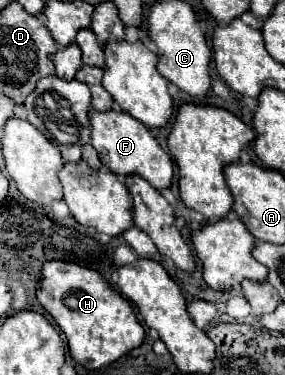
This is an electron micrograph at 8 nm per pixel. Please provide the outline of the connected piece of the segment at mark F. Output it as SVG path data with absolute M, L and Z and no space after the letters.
M90 109L90 125L92 125L92 147L98 151L102 163L116 175L140 175L152 187L164 189L172 183L174 165L170 155L158 145L158 141L150 135L148 127L136 121L132 115L120 109L110 111L92 111Z

